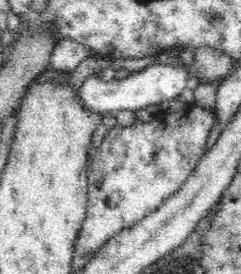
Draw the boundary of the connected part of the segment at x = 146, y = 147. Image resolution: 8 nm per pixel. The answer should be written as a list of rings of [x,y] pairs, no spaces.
[[[194,102],[194,106],[183,107],[174,113],[166,113],[164,121],[152,119],[144,123],[136,119],[133,125],[116,125],[104,136],[89,168],[87,214],[74,244],[74,252],[87,258],[122,229],[127,229],[152,214],[167,198],[182,188],[186,179],[206,154],[206,140],[214,126],[214,110]]]

